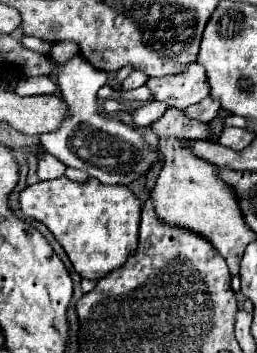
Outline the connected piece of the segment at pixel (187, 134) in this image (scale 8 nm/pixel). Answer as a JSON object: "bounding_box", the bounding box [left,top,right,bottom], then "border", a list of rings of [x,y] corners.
{"bounding_box":[150,108,210,140],"border":[[[168,108],[156,122],[150,124],[150,130],[158,138],[176,136],[184,140],[204,140],[210,136],[206,124],[188,120],[186,116],[182,116],[182,110],[176,110],[176,108]]]}

